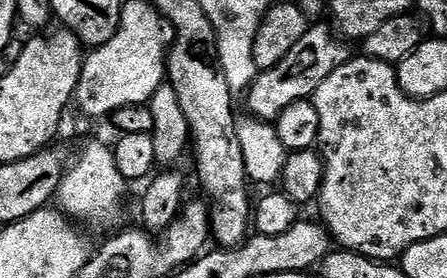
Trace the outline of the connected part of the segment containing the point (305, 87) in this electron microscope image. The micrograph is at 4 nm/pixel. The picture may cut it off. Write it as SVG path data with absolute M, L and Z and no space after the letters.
M309 25L306 36L302 36L302 40L298 40L298 44L294 44L294 48L286 52L286 56L277 66L257 73L246 91L247 113L261 120L274 120L282 112L282 108L290 108L290 104L303 98L311 99L318 84L322 84L322 80L326 80L326 76L330 76L334 68L342 68L342 64L353 57L354 50L347 45L351 46L343 37L334 33L331 25Z

